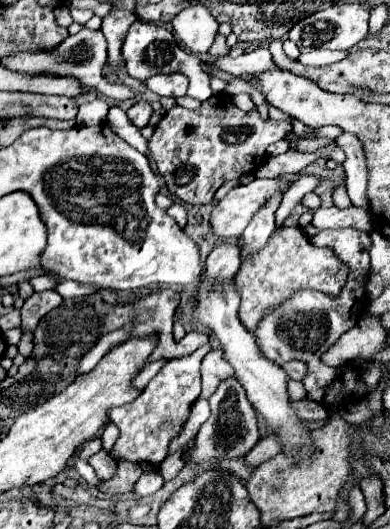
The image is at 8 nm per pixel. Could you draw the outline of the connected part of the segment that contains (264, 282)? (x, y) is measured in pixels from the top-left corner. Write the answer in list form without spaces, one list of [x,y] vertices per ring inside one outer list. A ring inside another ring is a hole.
[[[285,226],[281,232],[275,232],[269,238],[263,250],[243,260],[239,272],[235,274],[235,284],[239,286],[241,296],[239,320],[243,322],[243,326],[247,326],[247,330],[253,332],[257,322],[265,316],[265,312],[281,304],[295,290],[313,288],[329,296],[337,296],[345,286],[345,282],[347,282],[347,266],[329,248],[315,248],[299,228]]]

